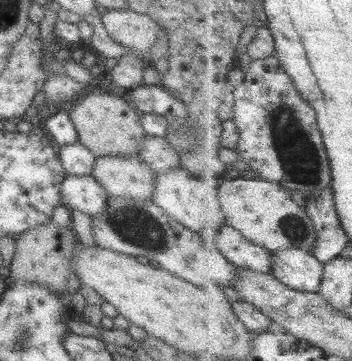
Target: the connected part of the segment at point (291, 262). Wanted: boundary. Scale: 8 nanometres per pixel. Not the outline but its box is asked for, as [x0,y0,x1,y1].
[271,248,325,292]

